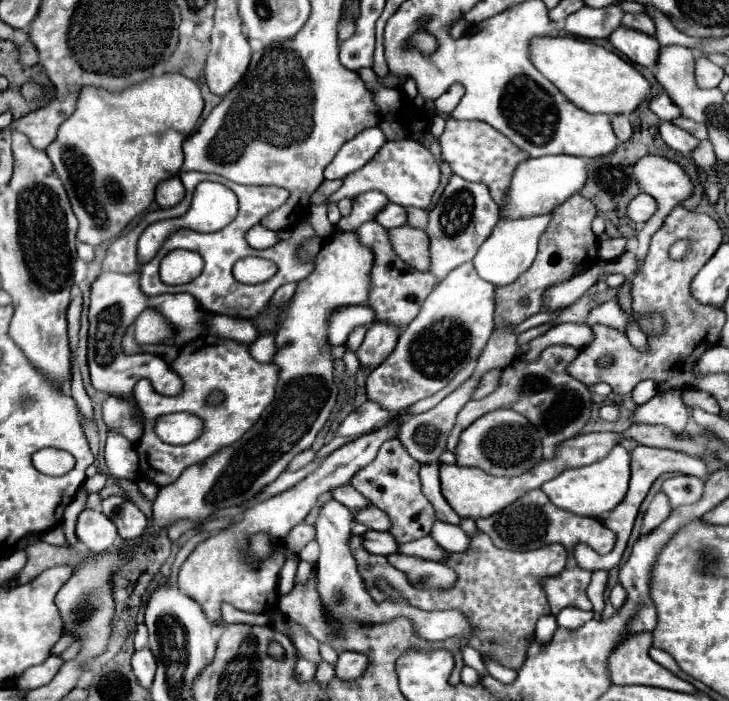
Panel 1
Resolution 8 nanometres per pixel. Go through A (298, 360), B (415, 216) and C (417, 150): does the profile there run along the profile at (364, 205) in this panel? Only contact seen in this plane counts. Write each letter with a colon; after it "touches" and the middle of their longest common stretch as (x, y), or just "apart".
A: touches (345, 231)
B: apart
C: touches (376, 191)

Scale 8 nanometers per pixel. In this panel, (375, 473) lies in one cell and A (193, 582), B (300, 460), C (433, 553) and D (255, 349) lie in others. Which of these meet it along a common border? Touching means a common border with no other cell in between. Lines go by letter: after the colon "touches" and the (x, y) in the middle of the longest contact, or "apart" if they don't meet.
A: touches (372, 460)
B: apart
C: touches (414, 539)
D: apart

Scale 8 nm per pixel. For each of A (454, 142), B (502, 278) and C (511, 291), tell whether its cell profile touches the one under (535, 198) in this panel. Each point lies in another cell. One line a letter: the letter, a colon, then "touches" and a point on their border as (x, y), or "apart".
A: touches (511, 179)
B: touches (526, 216)
C: touches (565, 201)

